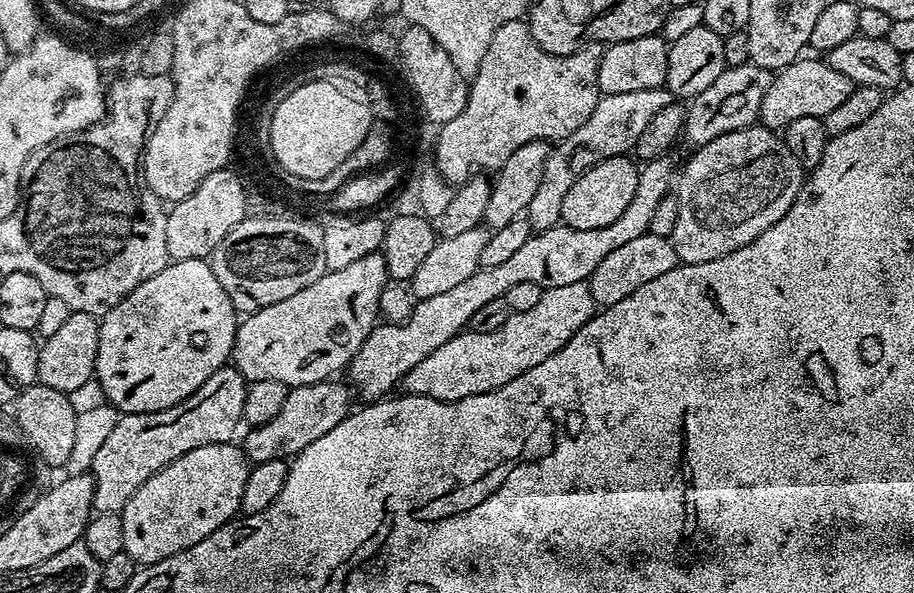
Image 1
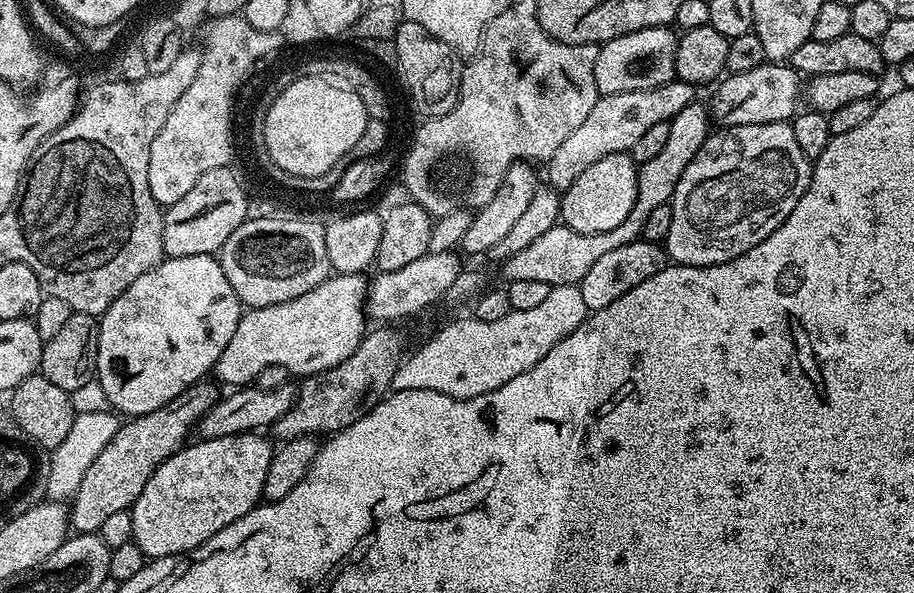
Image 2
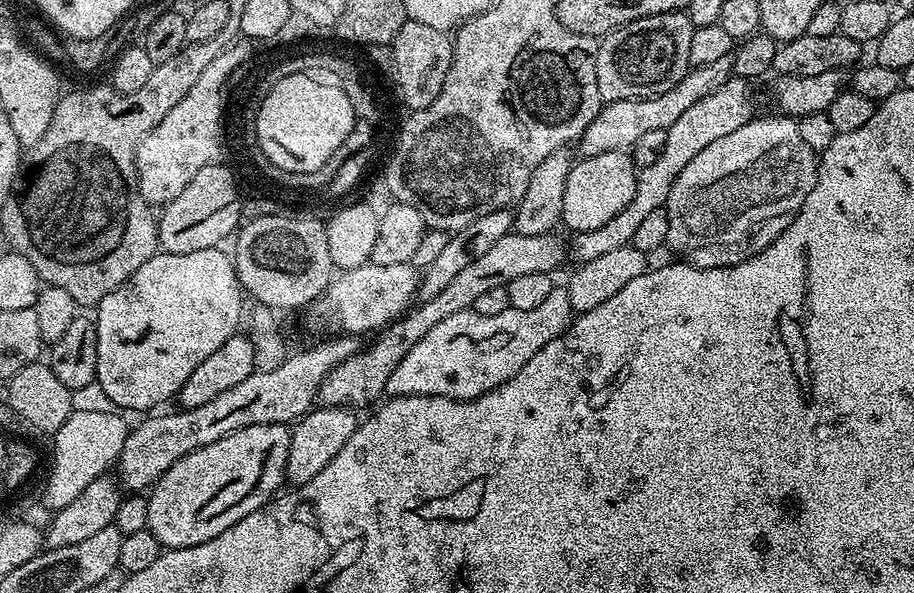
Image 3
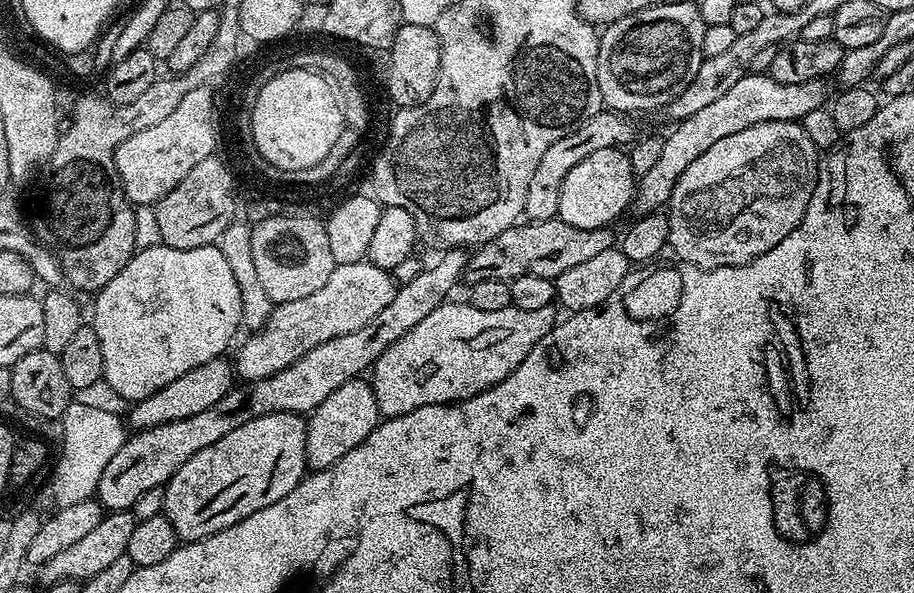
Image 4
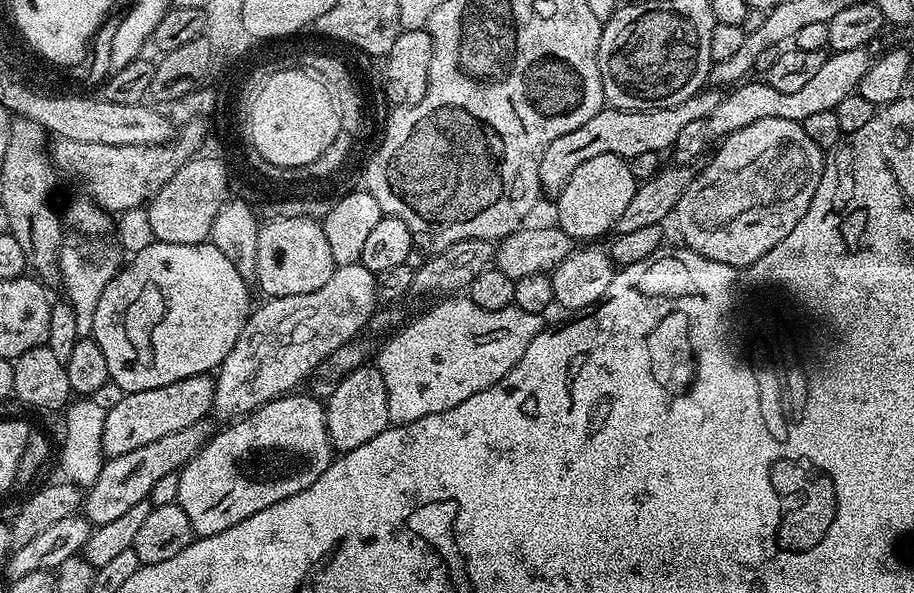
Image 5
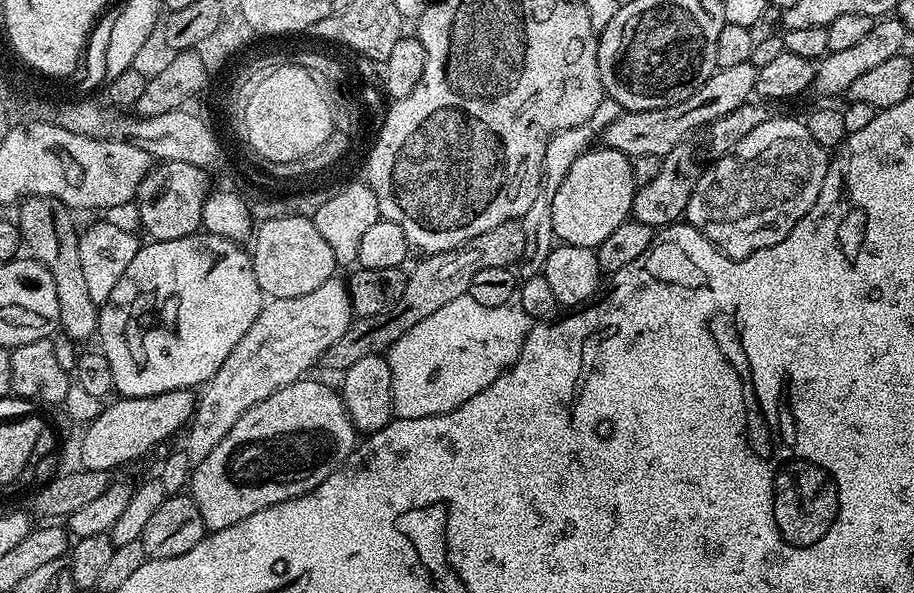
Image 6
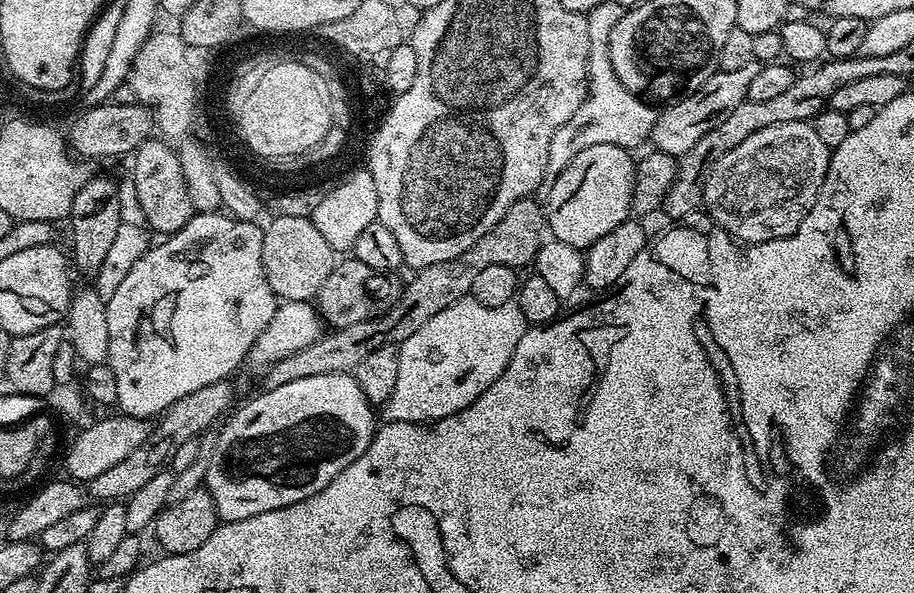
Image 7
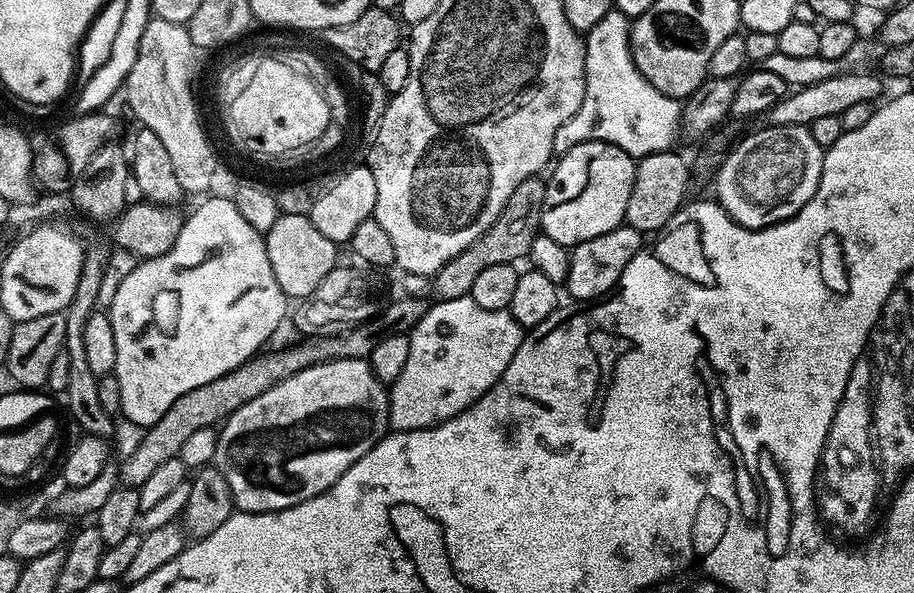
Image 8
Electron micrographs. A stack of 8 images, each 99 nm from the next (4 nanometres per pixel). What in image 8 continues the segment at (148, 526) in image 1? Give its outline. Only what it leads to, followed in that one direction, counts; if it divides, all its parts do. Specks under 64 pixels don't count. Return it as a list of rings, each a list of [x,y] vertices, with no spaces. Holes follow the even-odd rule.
[[[346,358],[310,366],[246,402],[223,421],[214,461],[230,486],[233,505],[241,512],[277,512],[332,488],[389,431],[388,394],[367,359]]]

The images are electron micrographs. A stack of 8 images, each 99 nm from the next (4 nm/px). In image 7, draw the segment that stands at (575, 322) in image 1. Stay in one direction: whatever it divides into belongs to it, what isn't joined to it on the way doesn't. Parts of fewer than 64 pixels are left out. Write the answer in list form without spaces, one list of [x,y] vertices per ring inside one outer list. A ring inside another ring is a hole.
[[[465,298],[446,306],[398,346],[398,382],[382,406],[385,421],[430,424],[466,410],[490,382],[506,370],[522,334],[530,327],[515,299],[502,306],[482,306]]]

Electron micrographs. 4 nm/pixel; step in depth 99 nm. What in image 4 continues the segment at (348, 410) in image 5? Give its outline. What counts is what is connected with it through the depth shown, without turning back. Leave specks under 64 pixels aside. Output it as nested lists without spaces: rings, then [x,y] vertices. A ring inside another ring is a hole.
[[[357,378],[348,380],[326,402],[318,405],[314,411],[307,417],[306,423],[306,458],[308,459],[308,468],[319,470],[334,466],[338,458],[350,454],[354,446],[366,442],[381,422],[381,414],[378,410],[378,398],[374,398],[374,390],[367,379]]]

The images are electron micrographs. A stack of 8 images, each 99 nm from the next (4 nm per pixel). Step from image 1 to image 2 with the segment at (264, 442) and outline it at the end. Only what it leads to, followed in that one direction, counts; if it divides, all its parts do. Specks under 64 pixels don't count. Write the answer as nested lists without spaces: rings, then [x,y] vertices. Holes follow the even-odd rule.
[[[376,326],[360,340],[350,358],[328,371],[303,379],[290,408],[271,427],[280,442],[302,436],[326,436],[352,425],[387,395],[401,360],[405,359],[404,336],[396,326]]]

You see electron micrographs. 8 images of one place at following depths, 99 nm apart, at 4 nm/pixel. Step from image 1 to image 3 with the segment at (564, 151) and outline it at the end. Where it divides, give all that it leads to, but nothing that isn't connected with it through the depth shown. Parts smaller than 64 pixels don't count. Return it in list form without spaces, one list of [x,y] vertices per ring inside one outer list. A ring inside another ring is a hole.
[[[727,56],[726,58],[718,58],[718,62],[714,62],[710,66],[689,67],[682,82],[678,82],[678,86],[674,86],[657,96],[607,101],[594,118],[594,122],[590,122],[590,126],[586,126],[586,130],[580,135],[579,155],[586,157],[631,149],[632,144],[638,142],[638,138],[642,138],[642,134],[647,134],[649,130],[667,129],[674,126],[674,122],[678,122],[678,117],[690,106],[694,106],[694,102],[706,98],[706,94],[714,94],[714,90],[718,90],[718,86],[726,83],[732,75],[732,57]]]

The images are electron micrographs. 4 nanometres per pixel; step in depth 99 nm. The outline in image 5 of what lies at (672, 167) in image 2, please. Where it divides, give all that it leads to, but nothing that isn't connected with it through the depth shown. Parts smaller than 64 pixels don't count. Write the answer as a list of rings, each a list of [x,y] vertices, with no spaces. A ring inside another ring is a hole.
[[[859,48],[853,52],[832,52],[825,55],[822,70],[818,70],[818,74],[810,78],[810,82],[803,84],[802,90],[794,90],[794,94],[782,94],[782,90],[774,90],[774,86],[766,82],[736,84],[729,91],[732,93],[721,98],[718,106],[714,106],[714,110],[710,110],[706,118],[698,118],[698,122],[690,122],[690,126],[682,129],[682,134],[678,134],[676,139],[674,152],[680,156],[696,156],[703,148],[711,149],[729,132],[742,130],[742,126],[750,126],[750,122],[758,122],[762,118],[786,118],[803,122],[821,110],[835,112],[842,98],[853,95],[859,89],[862,74],[866,74],[874,59],[873,53],[870,53],[868,48]]]

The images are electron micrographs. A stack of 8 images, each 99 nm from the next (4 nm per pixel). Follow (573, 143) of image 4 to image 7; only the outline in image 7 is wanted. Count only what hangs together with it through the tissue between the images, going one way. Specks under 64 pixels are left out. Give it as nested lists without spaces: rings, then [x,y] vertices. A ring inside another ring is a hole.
[[[753,62],[742,66],[739,70],[716,71],[713,76],[706,81],[703,89],[699,92],[691,93],[675,102],[669,103],[665,112],[661,111],[656,118],[656,125],[650,130],[650,140],[655,151],[665,152],[677,158],[684,156],[702,134],[714,130],[718,122],[722,122],[743,100],[748,99],[750,82],[754,74],[758,74],[761,65]]]

